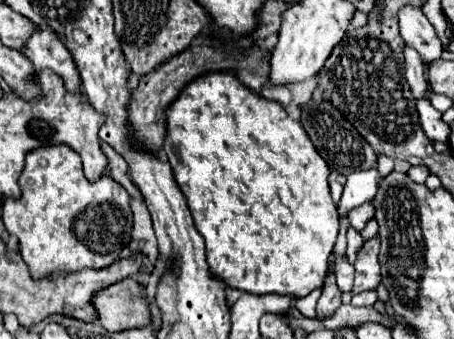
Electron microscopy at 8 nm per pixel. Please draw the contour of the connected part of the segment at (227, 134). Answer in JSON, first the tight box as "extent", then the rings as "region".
{"extent":[164,73,338,297],"region":[[[208,73],[206,77],[196,77],[194,81],[190,81],[186,85],[186,89],[180,91],[180,95],[174,99],[170,109],[166,109],[164,151],[174,169],[178,187],[182,189],[184,197],[188,199],[196,229],[200,231],[200,235],[206,241],[206,257],[208,257],[210,271],[216,277],[220,277],[228,287],[242,289],[242,291],[256,293],[256,295],[280,293],[280,295],[304,297],[312,289],[316,289],[324,283],[324,275],[328,271],[328,257],[334,249],[336,235],[338,235],[338,211],[336,211],[336,203],[332,201],[330,189],[328,189],[330,169],[328,169],[326,161],[322,161],[322,157],[314,149],[310,137],[306,137],[306,131],[300,127],[300,123],[290,119],[280,103],[264,99],[262,95],[258,95],[252,89],[248,89],[246,85],[242,85],[236,79],[236,73]]]}

